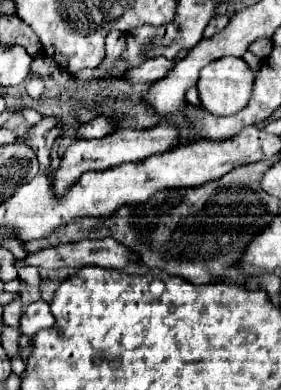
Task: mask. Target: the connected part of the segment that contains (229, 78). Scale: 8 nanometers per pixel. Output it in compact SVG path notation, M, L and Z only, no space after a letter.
M220 57L200 71L196 87L208 113L238 113L252 95L252 69L240 57Z

